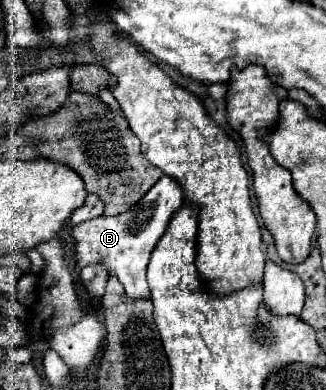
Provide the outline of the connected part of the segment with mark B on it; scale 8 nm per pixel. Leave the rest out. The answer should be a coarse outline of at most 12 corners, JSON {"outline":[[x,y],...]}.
{"outline":[[164,175],[118,217],[72,227],[76,265],[102,261],[128,297],[146,265],[182,185]]}

